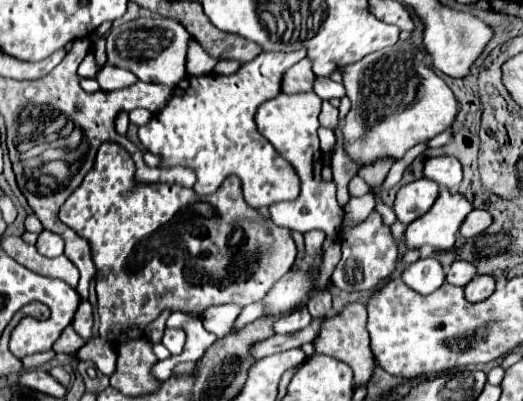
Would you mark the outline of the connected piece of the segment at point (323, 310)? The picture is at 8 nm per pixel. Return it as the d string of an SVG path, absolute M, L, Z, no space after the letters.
M317 291L307 304L313 318L324 318L332 308L332 296L329 291Z

